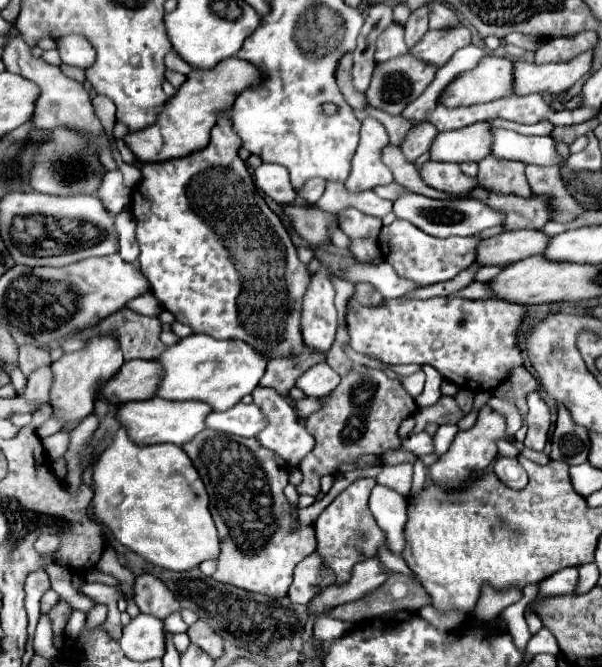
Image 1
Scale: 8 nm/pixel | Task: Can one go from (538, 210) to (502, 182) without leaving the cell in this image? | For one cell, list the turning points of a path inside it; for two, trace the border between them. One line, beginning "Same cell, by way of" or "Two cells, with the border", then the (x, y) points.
Two cells, with the border (478, 186), (484, 188), (486, 191), (489, 191), (490, 193), (497, 193), (502, 195), (517, 195), (520, 197), (530, 198), (533, 197), (533, 194)

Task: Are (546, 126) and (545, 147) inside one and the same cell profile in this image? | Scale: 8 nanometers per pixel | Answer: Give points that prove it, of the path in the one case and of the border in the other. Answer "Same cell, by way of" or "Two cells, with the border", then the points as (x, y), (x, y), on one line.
Two cells, with the border (492, 127), (506, 128), (529, 136), (549, 136)

